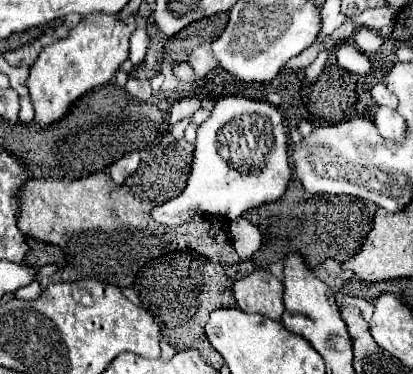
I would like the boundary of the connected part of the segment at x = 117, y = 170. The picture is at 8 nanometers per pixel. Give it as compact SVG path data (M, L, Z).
M136 153L124 155L120 161L116 161L116 163L110 167L112 179L114 179L116 183L124 183L124 179L126 179L128 175L132 175L132 173L138 169L140 161L142 161L142 157L136 155Z

